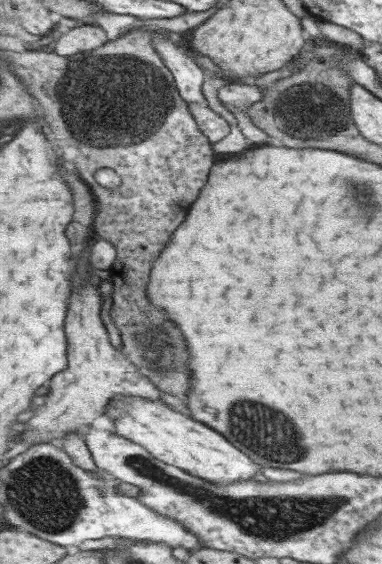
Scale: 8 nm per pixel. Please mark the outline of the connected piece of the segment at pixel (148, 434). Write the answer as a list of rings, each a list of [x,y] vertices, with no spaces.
[[[131,395],[116,396],[110,401],[105,415],[111,419],[115,432],[144,446],[156,459],[216,485],[253,480],[255,474],[262,473],[263,467],[235,448],[223,434],[193,420],[193,417],[175,412],[167,402]]]

